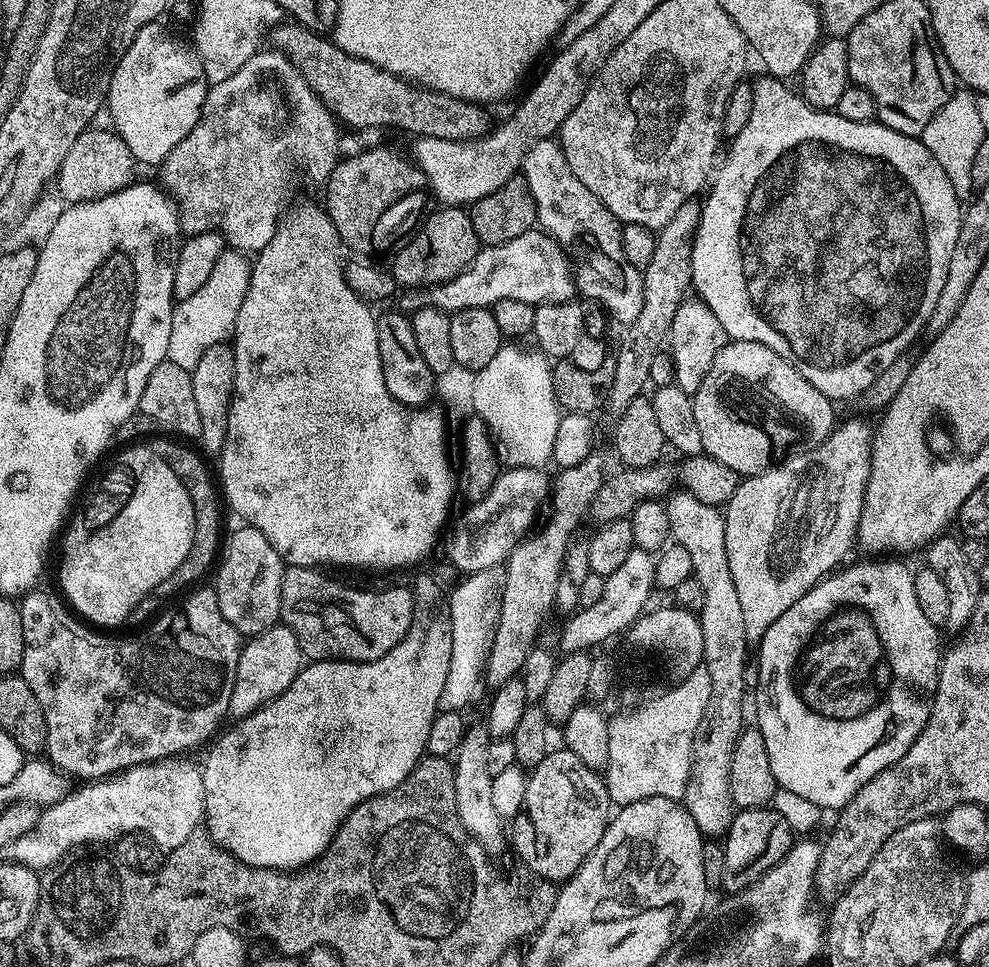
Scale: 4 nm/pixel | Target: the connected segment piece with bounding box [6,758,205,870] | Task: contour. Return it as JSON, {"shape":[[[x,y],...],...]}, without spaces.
{"shape":[[[169,758],[167,760],[155,760],[149,764],[135,764],[133,768],[126,768],[123,772],[117,772],[114,776],[109,776],[103,780],[95,782],[84,782],[79,786],[73,787],[67,796],[62,797],[56,804],[49,804],[43,809],[38,818],[38,822],[34,826],[34,830],[29,830],[27,834],[22,834],[22,838],[18,838],[18,842],[14,842],[6,850],[7,859],[15,860],[17,864],[25,864],[28,868],[43,870],[46,868],[56,868],[60,864],[62,854],[66,854],[71,848],[80,848],[88,846],[84,844],[104,844],[114,842],[120,836],[124,836],[128,832],[145,832],[150,838],[154,838],[154,842],[159,848],[171,850],[182,846],[182,842],[186,842],[186,838],[190,838],[190,834],[194,834],[205,819],[204,814],[204,774],[199,763],[196,764],[192,758]]]}

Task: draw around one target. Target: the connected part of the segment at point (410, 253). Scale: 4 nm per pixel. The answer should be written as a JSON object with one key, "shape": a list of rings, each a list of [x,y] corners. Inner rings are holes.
{"shape":[[[440,206],[429,212],[414,238],[410,238],[410,242],[391,257],[390,271],[397,285],[405,289],[431,288],[433,284],[441,284],[462,274],[481,247],[478,234],[474,234],[471,215],[460,206]]]}

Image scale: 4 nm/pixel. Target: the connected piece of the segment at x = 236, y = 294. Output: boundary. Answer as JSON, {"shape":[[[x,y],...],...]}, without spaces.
{"shape":[[[235,250],[223,252],[206,281],[206,286],[201,286],[197,292],[190,294],[190,298],[179,301],[173,307],[167,360],[174,362],[174,366],[184,364],[182,370],[191,372],[198,364],[198,358],[202,358],[210,346],[223,344],[226,338],[231,337],[242,298],[246,298],[246,290],[250,286],[251,273],[252,266],[245,253]]]}

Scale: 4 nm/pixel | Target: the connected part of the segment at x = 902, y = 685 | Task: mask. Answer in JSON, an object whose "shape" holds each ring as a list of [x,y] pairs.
{"shape":[[[872,558],[876,560],[864,560],[861,564],[849,563],[839,570],[827,575],[820,580],[770,630],[764,632],[764,636],[758,642],[760,648],[760,669],[756,672],[756,720],[755,727],[759,728],[762,739],[766,742],[766,754],[770,754],[770,770],[774,770],[774,778],[779,787],[791,790],[802,798],[817,804],[820,809],[839,810],[854,798],[854,794],[874,774],[886,770],[918,738],[920,731],[926,726],[932,709],[932,699],[936,696],[936,683],[940,677],[940,661],[942,659],[942,647],[940,648],[940,636],[937,625],[922,614],[918,607],[918,597],[914,594],[914,572],[903,564],[903,559],[884,560],[888,558]]]}

